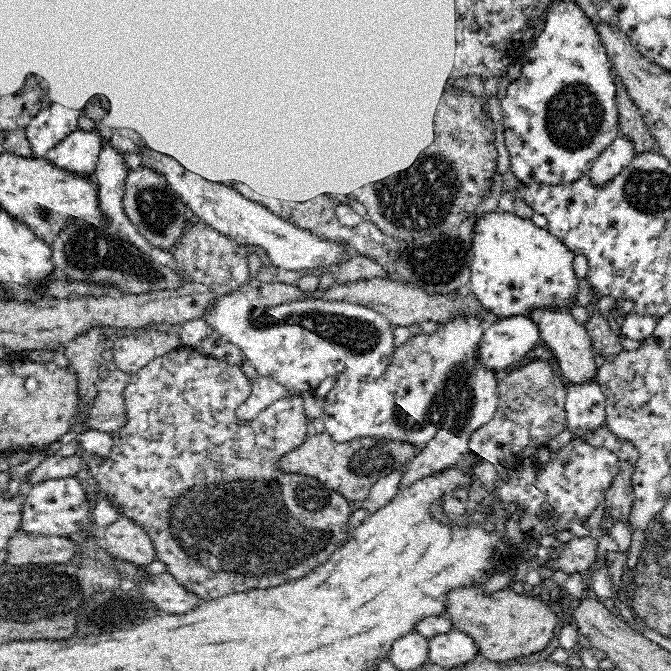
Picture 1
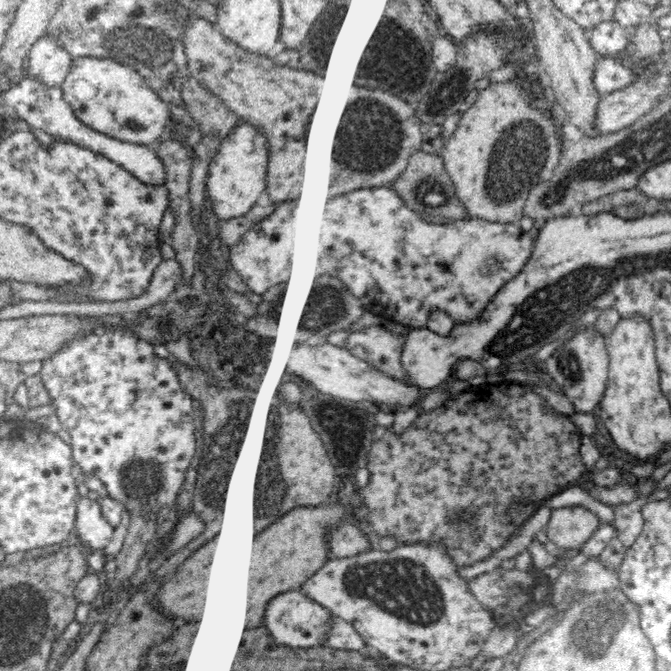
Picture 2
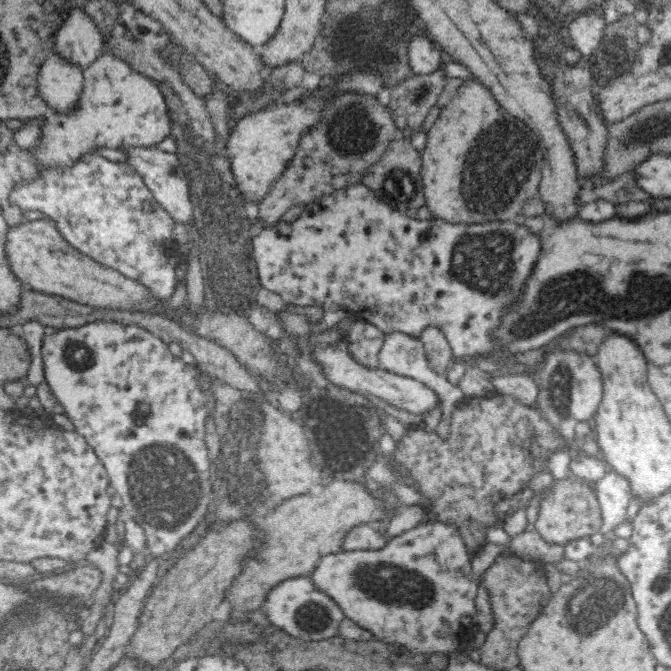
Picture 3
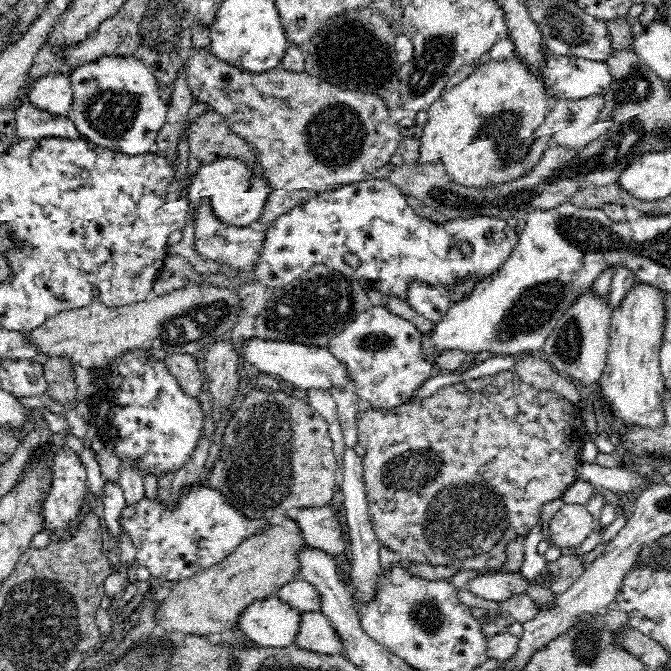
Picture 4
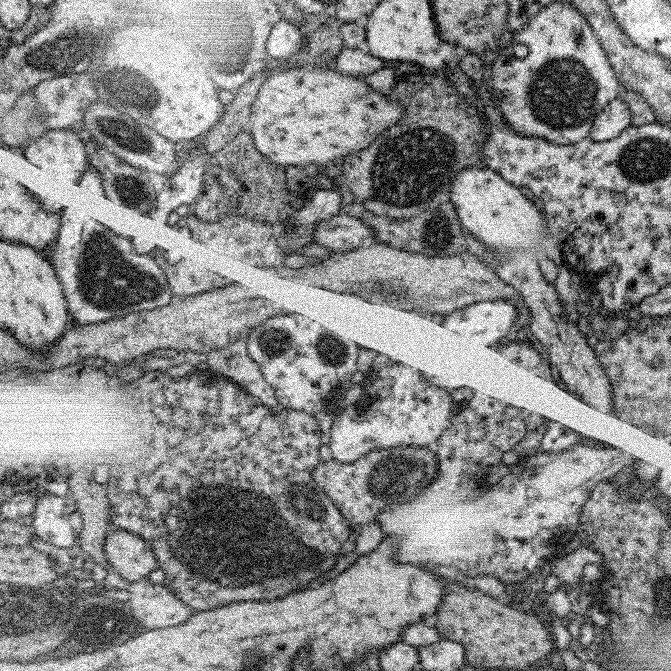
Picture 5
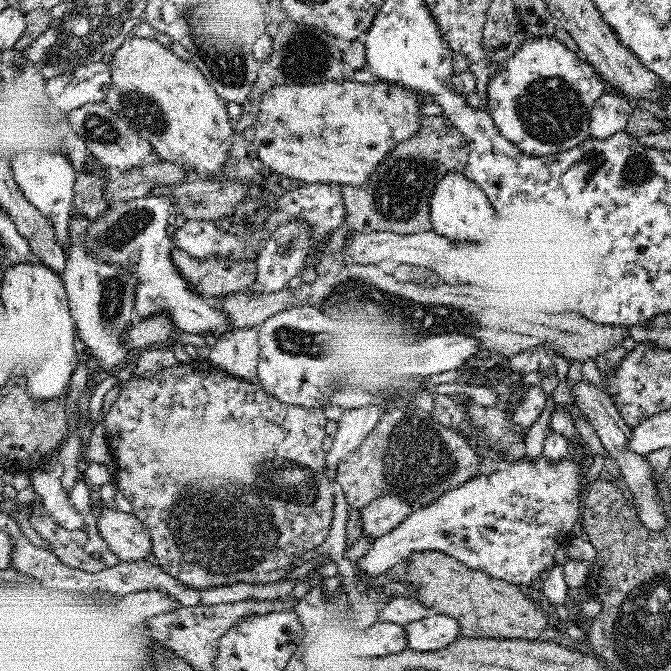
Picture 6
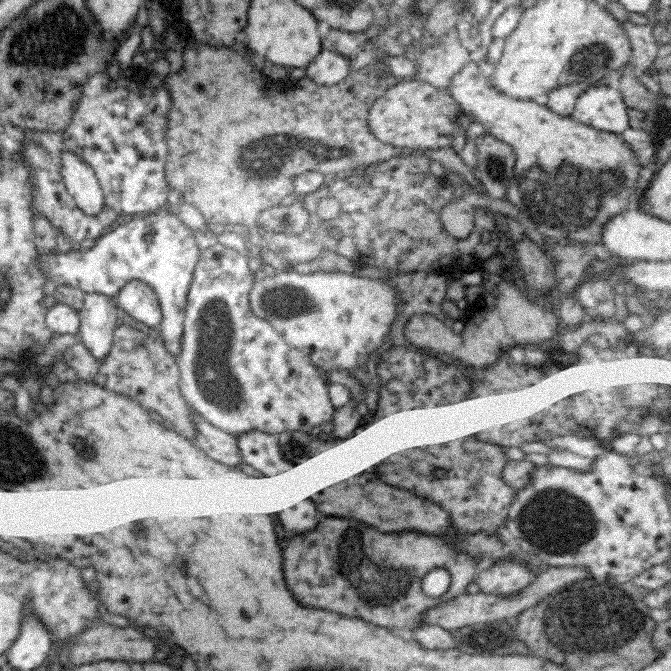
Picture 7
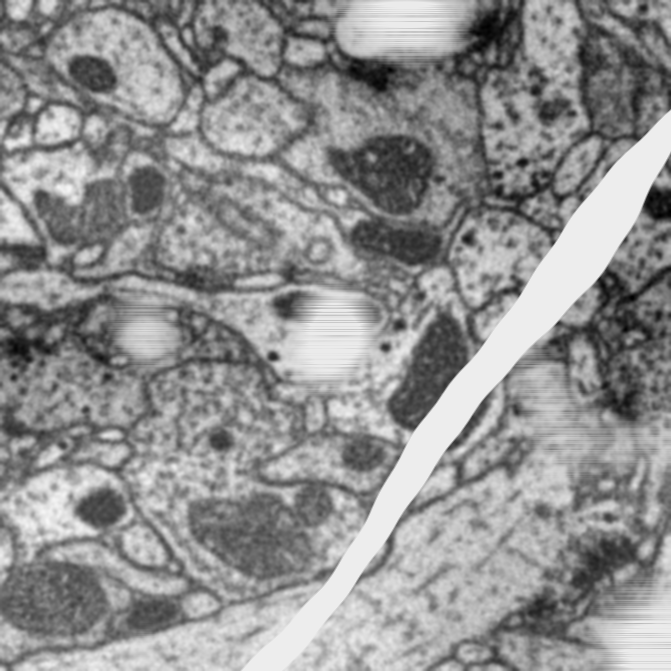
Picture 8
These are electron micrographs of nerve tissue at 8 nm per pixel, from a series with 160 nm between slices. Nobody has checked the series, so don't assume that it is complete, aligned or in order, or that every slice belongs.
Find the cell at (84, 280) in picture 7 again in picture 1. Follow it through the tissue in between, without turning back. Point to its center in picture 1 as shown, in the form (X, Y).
(514, 267)

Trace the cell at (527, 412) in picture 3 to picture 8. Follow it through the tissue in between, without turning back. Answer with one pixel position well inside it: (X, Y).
(193, 476)

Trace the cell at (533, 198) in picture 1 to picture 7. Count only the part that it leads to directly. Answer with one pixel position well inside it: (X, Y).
(52, 200)

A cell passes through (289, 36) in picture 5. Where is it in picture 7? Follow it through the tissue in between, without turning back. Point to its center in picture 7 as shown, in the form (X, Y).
(330, 68)

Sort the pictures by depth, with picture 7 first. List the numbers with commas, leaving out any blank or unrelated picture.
7, 8, 1, 5, 6, 4, 2, 3

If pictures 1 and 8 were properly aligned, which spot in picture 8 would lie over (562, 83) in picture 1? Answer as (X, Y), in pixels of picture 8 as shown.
(543, 71)

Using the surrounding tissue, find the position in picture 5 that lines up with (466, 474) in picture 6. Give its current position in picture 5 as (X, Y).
(459, 489)

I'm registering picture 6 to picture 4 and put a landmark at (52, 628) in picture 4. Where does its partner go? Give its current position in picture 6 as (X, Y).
(629, 630)

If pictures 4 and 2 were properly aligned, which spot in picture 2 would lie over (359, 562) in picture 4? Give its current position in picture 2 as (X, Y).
(357, 566)

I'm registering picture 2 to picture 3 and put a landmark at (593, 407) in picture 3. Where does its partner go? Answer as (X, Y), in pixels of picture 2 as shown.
(603, 410)

